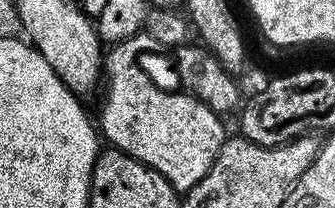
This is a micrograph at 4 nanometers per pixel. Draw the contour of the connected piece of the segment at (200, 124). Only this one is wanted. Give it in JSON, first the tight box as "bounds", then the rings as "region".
{"bounds":[96,32,228,192],"region":[[[148,32],[132,36],[123,42],[115,42],[104,54],[104,90],[106,95],[102,98],[102,111],[96,114],[96,122],[100,127],[100,134],[106,138],[113,149],[124,152],[144,165],[151,166],[160,176],[173,184],[174,189],[185,192],[192,189],[212,168],[216,156],[220,152],[222,143],[228,137],[228,131],[222,127],[223,119],[213,114],[207,106],[200,104],[191,94],[174,90],[161,90],[152,79],[146,75],[144,67],[138,63],[138,57],[145,50],[155,49],[154,38]]]}

